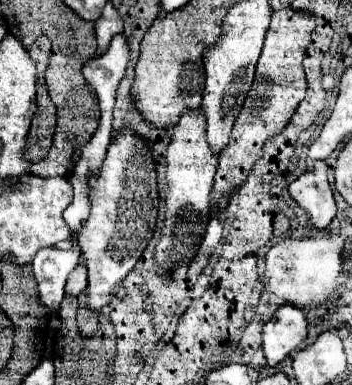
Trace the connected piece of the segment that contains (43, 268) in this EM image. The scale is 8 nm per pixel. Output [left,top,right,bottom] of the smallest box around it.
[31,247,79,309]

